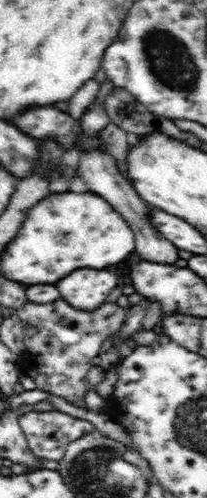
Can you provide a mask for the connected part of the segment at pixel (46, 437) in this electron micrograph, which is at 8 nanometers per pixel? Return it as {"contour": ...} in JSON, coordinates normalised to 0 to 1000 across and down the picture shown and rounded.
{"contour":[[[295,825],[97,827],[87,849],[130,878],[130,894],[179,920],[280,926],[324,894],[459,857],[420,843],[343,837]]]}

